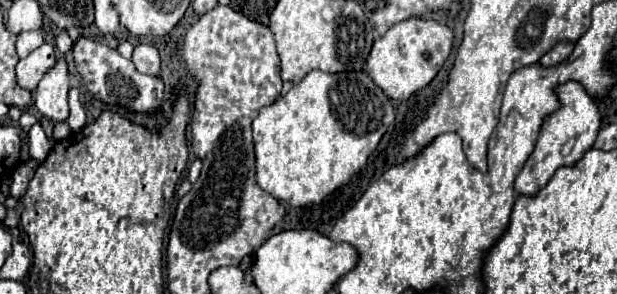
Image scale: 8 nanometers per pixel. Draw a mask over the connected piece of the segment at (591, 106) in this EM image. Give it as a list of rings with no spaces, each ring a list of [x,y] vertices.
[[[566,82],[556,88],[556,94],[560,98],[560,108],[544,120],[538,144],[516,178],[516,186],[514,186],[516,194],[534,196],[540,188],[548,184],[548,180],[560,166],[576,164],[584,156],[584,152],[592,148],[596,140],[596,134],[600,130],[600,112],[596,102],[582,88],[582,84]]]

